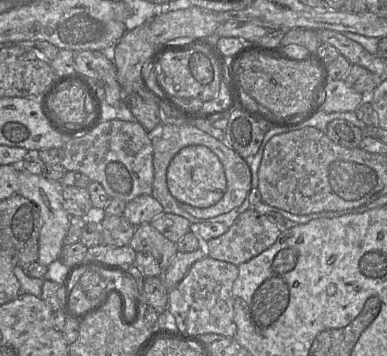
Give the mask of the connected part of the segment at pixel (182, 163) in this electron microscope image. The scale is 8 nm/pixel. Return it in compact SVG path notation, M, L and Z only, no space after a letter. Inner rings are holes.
M190 145L181 149L167 168L166 181L170 193L178 201L199 208L208 208L219 202L227 186L224 168L218 156L202 145Z

